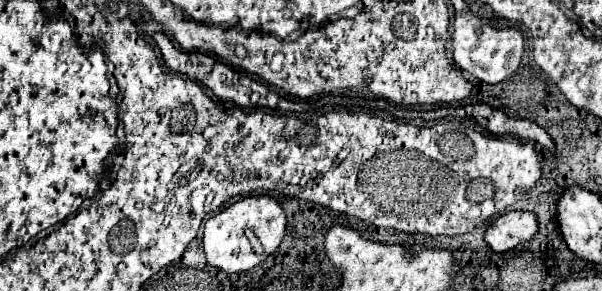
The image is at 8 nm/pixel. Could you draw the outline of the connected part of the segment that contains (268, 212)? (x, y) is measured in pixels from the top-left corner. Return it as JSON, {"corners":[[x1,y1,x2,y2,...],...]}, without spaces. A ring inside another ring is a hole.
{"corners":[[251,195,235,201,217,215,205,221,203,249,207,263,223,269,225,273,241,273,259,265,273,249,279,247,285,235,285,211,269,195]]}

